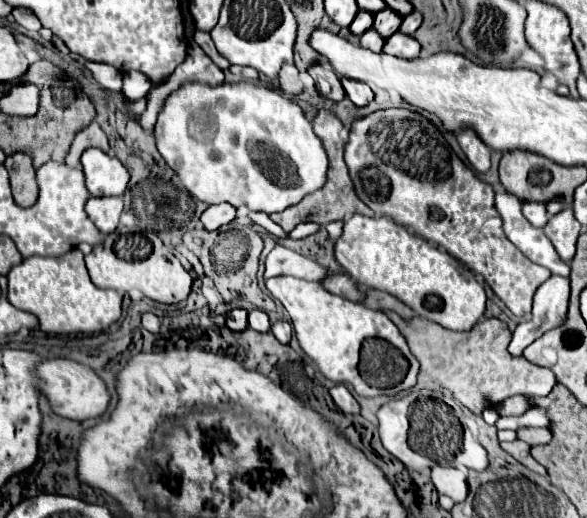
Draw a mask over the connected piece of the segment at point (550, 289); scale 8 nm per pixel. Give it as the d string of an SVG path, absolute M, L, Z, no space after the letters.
M551 275L533 295L533 319L517 325L507 351L521 357L523 349L531 345L541 333L561 325L567 317L569 305L569 279Z

